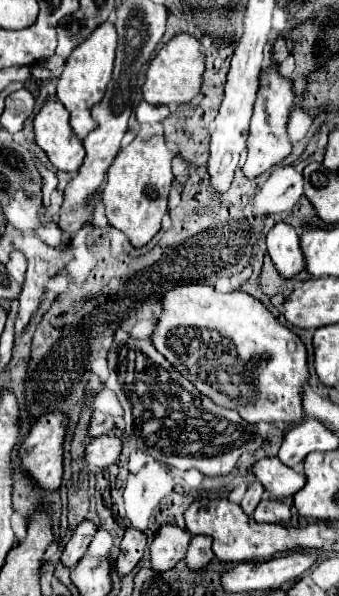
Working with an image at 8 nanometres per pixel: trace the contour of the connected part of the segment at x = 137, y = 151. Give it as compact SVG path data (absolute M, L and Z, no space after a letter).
M161 135L141 141L133 139L123 147L113 165L107 171L107 183L103 187L103 205L109 225L123 231L135 249L145 247L161 229L163 215L167 213L167 197L173 181L171 159L175 155L167 149Z

